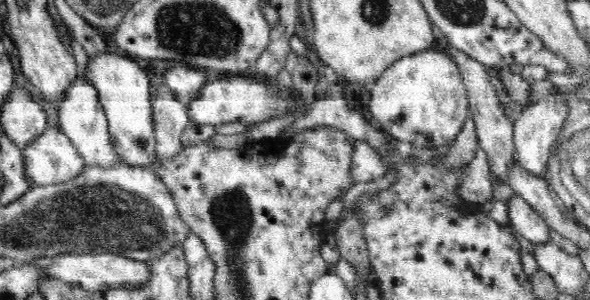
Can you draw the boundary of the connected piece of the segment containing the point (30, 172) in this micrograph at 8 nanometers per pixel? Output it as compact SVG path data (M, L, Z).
M49 126L41 136L22 149L22 160L24 160L26 176L29 176L29 183L37 187L67 182L79 176L86 167L83 157L73 146L69 137L60 128Z

